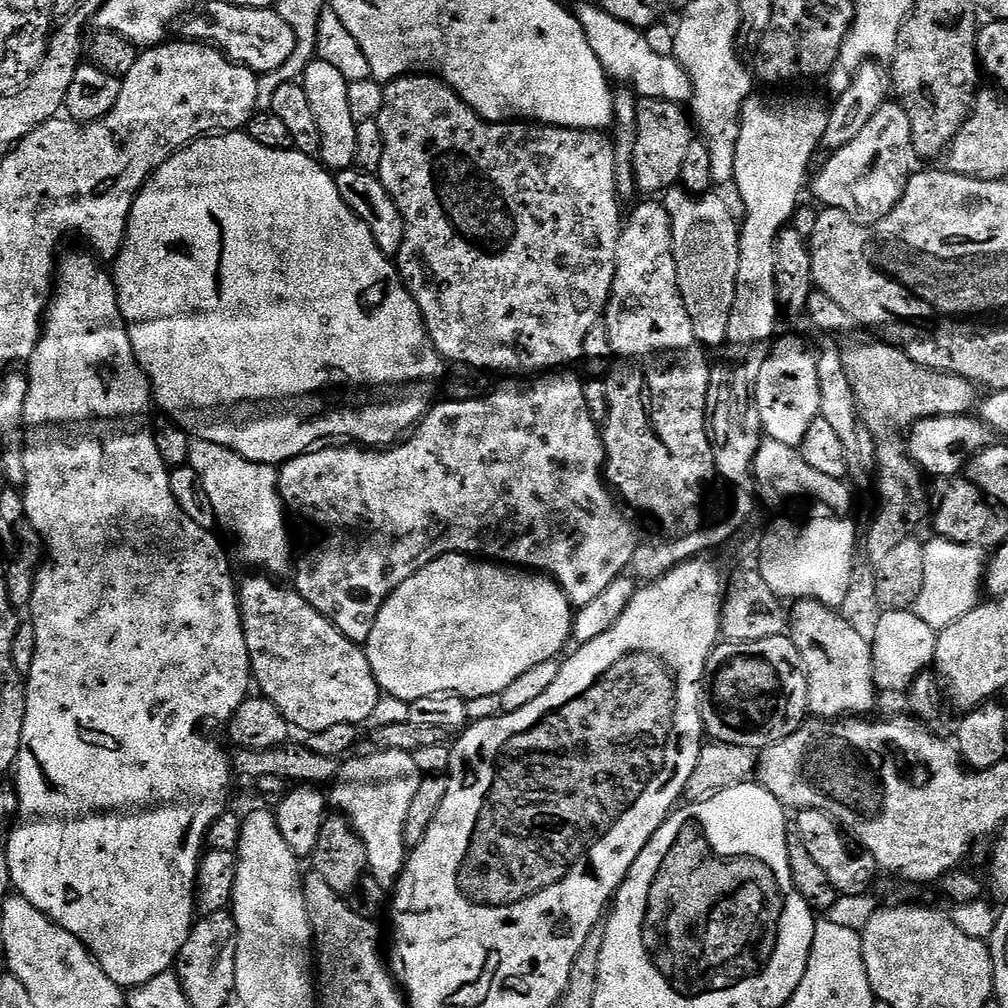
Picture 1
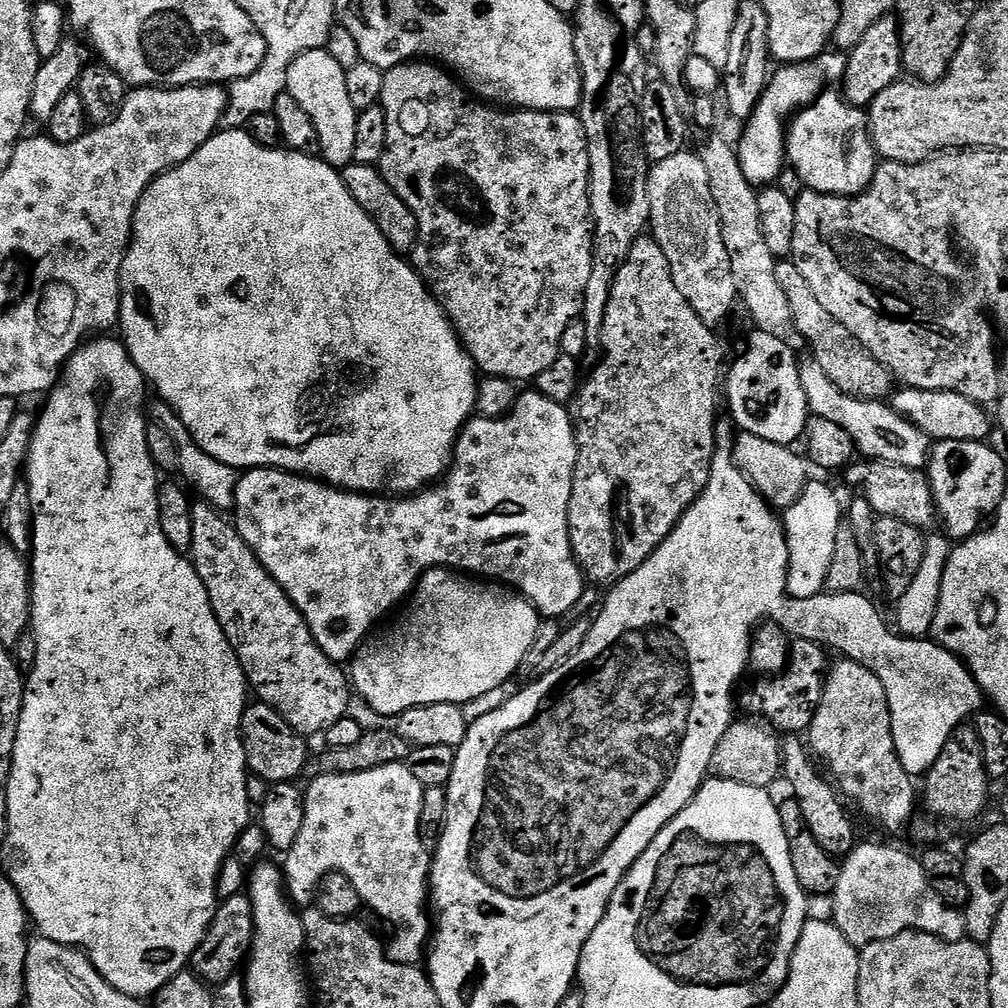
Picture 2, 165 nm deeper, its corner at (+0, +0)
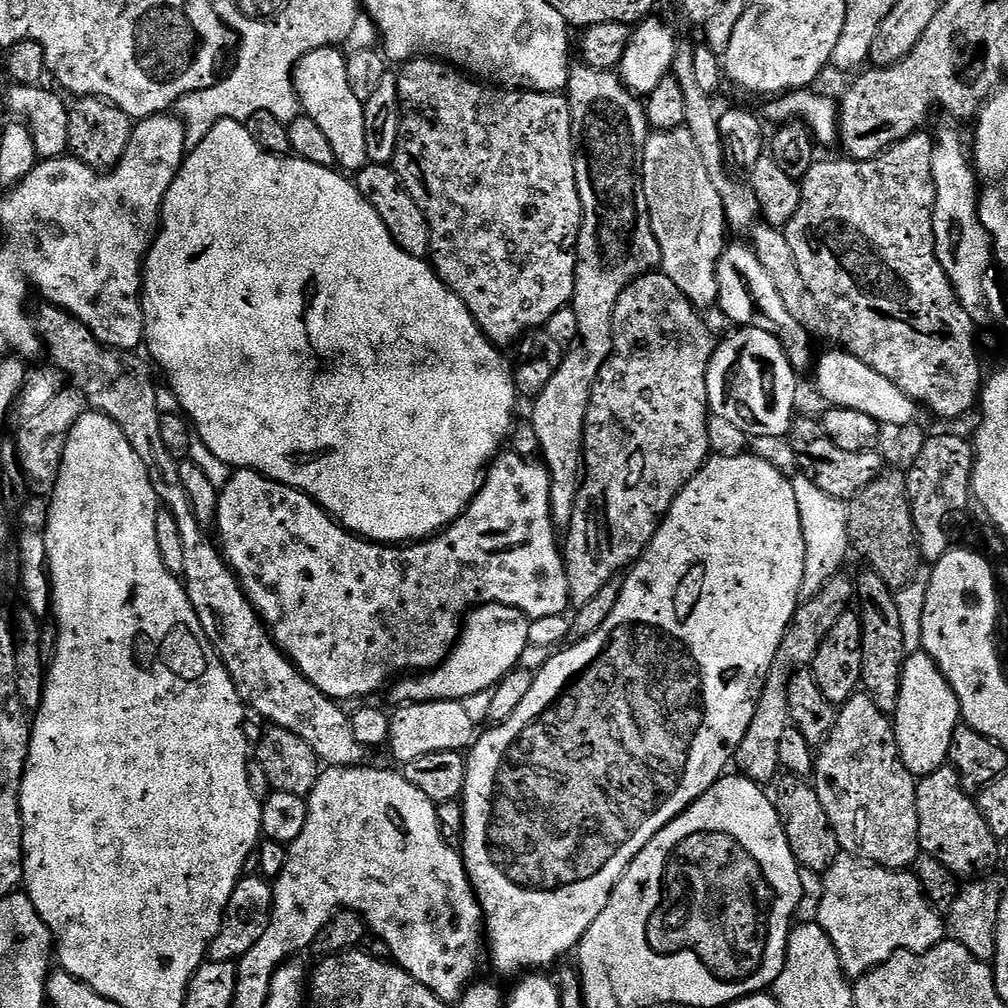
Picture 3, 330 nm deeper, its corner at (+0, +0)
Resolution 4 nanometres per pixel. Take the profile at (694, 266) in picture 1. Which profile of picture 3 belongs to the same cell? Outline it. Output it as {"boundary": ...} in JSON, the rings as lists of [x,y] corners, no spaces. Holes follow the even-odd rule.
{"boundary":[[[686,127],[669,132],[653,131],[644,144],[638,165],[640,184],[646,194],[650,226],[660,247],[662,271],[686,294],[697,310],[705,310],[719,301],[718,262],[726,247],[726,221],[722,198],[710,182],[702,154]]]}

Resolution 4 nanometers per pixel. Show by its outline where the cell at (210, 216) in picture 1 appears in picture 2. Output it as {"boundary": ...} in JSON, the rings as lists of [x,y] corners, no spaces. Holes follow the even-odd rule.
{"boundary":[[[220,130],[216,135],[210,137],[201,148],[195,152],[186,162],[182,162],[176,168],[171,168],[156,180],[142,194],[142,198],[136,207],[136,213],[132,219],[132,242],[128,246],[128,253],[122,262],[120,271],[120,323],[118,325],[119,335],[122,337],[124,349],[130,354],[130,358],[138,366],[138,370],[144,375],[149,385],[156,387],[156,392],[163,403],[170,405],[176,411],[176,417],[184,423],[186,430],[210,454],[210,458],[218,458],[226,466],[237,470],[250,468],[281,468],[284,472],[295,472],[309,478],[323,480],[325,484],[331,484],[337,488],[343,488],[345,492],[362,492],[365,494],[395,494],[397,497],[415,494],[429,486],[435,485],[447,473],[453,455],[456,451],[456,440],[465,424],[473,419],[476,412],[476,389],[478,387],[478,369],[472,355],[464,349],[452,326],[451,320],[444,312],[444,308],[433,298],[424,280],[417,274],[415,268],[401,253],[396,252],[390,242],[378,230],[378,226],[354,202],[350,190],[346,190],[344,177],[337,169],[325,164],[323,159],[315,156],[307,156],[301,152],[278,148],[261,148],[247,131],[244,130]]]}

